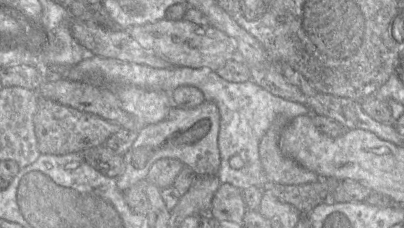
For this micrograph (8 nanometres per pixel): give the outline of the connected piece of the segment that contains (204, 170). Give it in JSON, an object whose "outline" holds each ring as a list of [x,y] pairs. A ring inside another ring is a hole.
{"outline":[[[204,101],[192,109],[172,107],[164,120],[146,125],[137,133],[132,146],[123,155],[123,170],[116,178],[118,189],[124,192],[133,185],[144,182],[151,166],[162,158],[180,160],[197,176],[216,176],[220,165],[217,145],[219,126],[220,114],[213,102]]]}

